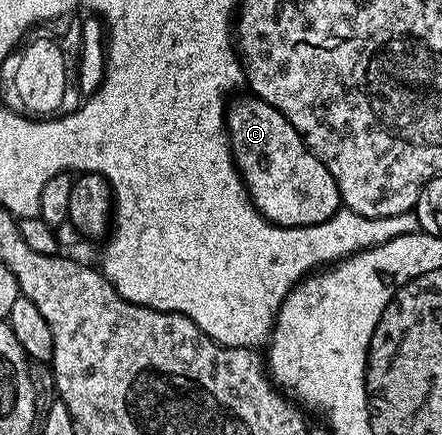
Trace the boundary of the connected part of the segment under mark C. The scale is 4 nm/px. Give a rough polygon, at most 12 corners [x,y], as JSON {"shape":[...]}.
{"shape":[[227,108],[230,149],[276,225],[324,223],[336,179],[279,109]]}

